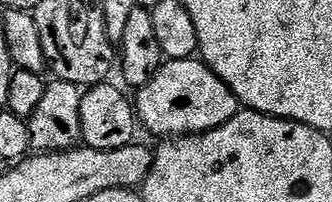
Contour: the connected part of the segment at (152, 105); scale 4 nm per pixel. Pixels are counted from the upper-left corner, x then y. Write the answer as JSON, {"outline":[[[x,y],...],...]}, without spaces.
{"outline":[[[198,57],[163,62],[156,77],[136,91],[137,118],[141,126],[143,123],[157,137],[199,135],[232,121],[239,110],[240,104],[232,89],[228,89],[228,85]]]}

